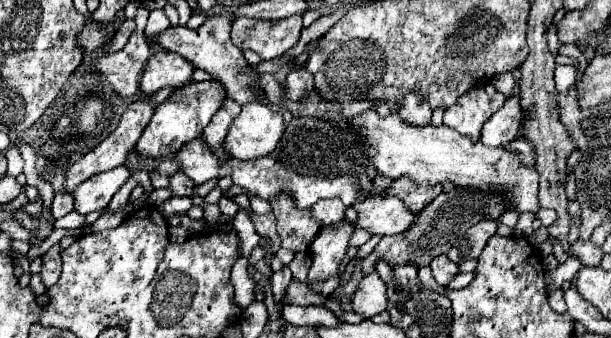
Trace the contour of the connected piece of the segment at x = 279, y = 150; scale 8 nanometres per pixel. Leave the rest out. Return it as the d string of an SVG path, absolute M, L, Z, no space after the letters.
M294 118L288 126L284 136L280 138L280 144L270 156L264 156L260 160L236 160L228 158L220 164L220 158L210 152L210 148L204 144L202 138L194 138L188 144L184 144L178 152L172 154L172 160L180 166L180 170L194 182L204 184L214 178L230 176L236 186L242 186L246 192L260 196L264 200L270 200L282 192L288 192L298 208L312 208L322 198L340 198L342 204L354 204L356 198L376 198L376 196L398 196L406 208L410 208L414 214L418 214L426 204L430 204L440 192L442 186L430 186L430 184L414 184L410 180L392 180L392 184L376 192L374 182L370 190L364 190L360 186L360 166L366 170L372 166L364 156L360 156L360 148L356 148L356 140L348 136L348 132L340 132L340 128L332 128L328 120L304 120Z

